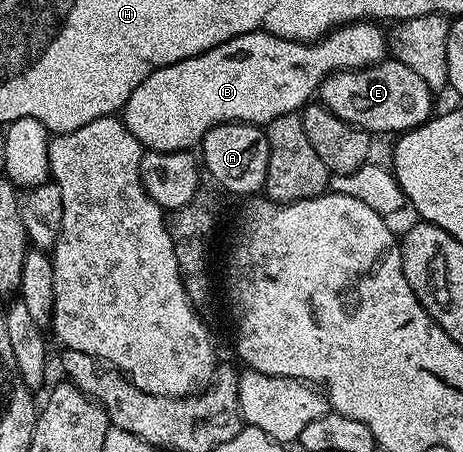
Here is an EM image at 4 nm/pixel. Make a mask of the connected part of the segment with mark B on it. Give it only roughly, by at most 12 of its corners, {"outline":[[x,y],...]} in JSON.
{"outline":[[379,23],[242,34],[162,66],[123,122],[149,152],[300,112],[385,59]]}

